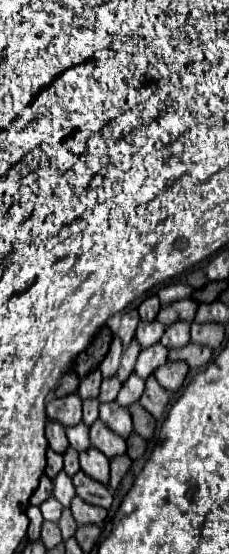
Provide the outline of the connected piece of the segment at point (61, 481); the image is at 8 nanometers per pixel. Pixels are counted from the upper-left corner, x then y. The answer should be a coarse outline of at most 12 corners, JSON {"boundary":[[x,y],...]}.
{"boundary":[[62,471],[54,479],[54,497],[70,507],[72,479]]}

